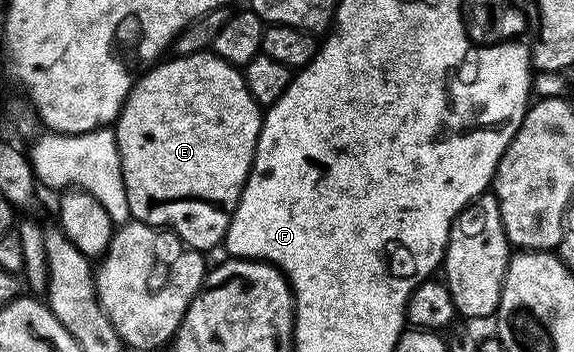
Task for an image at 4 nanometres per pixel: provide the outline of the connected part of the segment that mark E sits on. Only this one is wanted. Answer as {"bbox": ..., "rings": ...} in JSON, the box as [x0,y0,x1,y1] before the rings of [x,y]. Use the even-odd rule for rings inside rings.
{"bbox":[113,52,263,252],"rings":[[[213,52],[180,54],[169,58],[152,65],[150,69],[136,77],[135,86],[124,100],[121,112],[113,123],[117,148],[119,149],[119,159],[121,160],[121,172],[125,180],[125,192],[129,196],[129,208],[134,221],[148,222],[151,226],[166,228],[178,234],[179,239],[186,242],[192,250],[208,252],[207,250],[213,249],[218,242],[220,245],[227,237],[231,217],[237,208],[243,186],[247,182],[251,165],[255,159],[257,140],[263,127],[263,114],[261,113],[261,107],[255,103],[249,88],[245,84],[243,71],[240,67],[229,65],[228,62],[221,60]]]}

